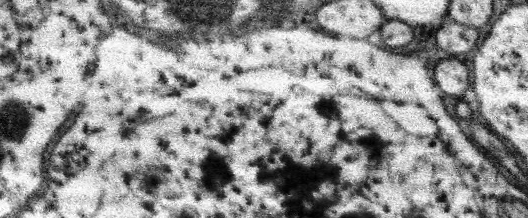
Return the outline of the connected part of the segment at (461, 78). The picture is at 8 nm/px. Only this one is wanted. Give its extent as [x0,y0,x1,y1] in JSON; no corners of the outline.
[434,59,468,97]

